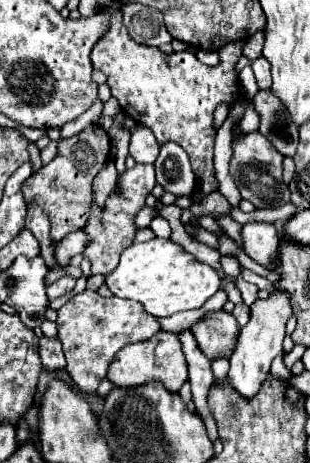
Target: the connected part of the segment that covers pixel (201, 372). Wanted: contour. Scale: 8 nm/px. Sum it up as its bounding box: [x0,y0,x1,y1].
[179,329,219,442]

